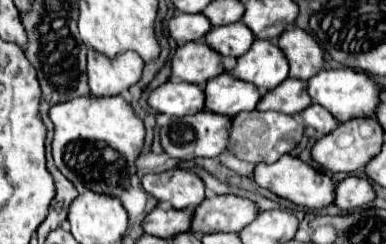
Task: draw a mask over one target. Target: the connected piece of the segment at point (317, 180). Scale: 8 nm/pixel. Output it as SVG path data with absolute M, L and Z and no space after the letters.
M284 155L272 165L260 163L254 171L254 179L260 187L270 189L274 195L284 197L284 199L288 199L296 205L308 207L308 209L322 209L322 207L334 203L334 181L326 173L318 173L308 163L304 163L292 155Z

